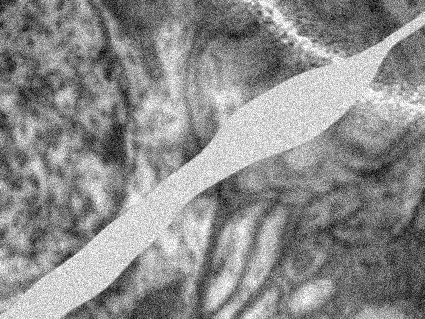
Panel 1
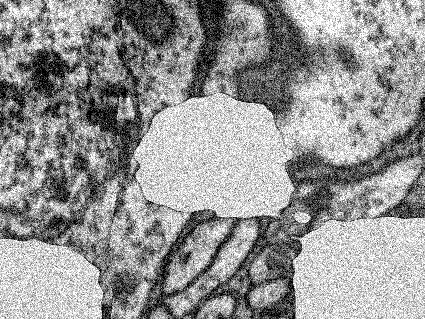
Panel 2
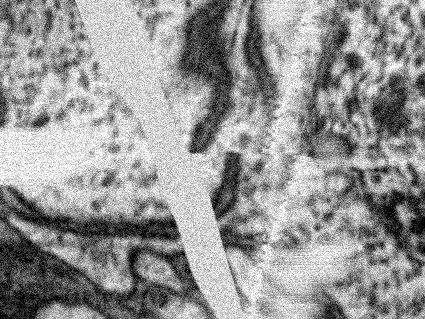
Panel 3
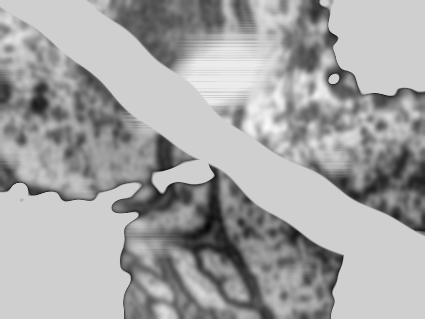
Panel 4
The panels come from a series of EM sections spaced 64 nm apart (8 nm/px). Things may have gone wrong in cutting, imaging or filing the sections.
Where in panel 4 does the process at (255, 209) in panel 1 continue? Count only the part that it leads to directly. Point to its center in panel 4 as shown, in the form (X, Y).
(217, 263)

